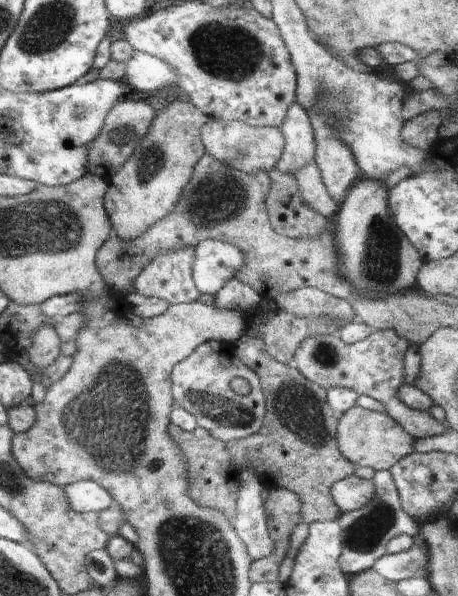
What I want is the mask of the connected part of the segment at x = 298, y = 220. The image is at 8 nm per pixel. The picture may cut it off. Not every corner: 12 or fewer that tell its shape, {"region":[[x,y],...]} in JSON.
{"region":[[274,168],[266,209],[273,230],[315,238],[328,220],[301,204],[296,177]]}

